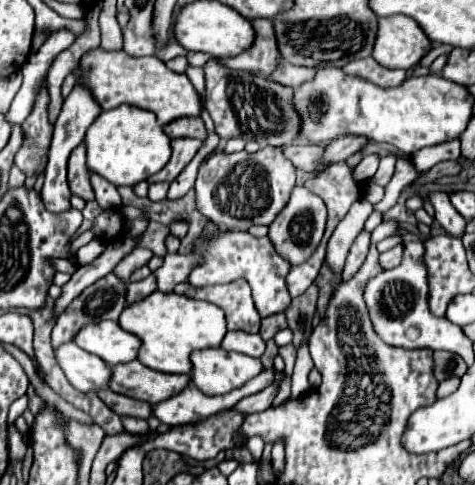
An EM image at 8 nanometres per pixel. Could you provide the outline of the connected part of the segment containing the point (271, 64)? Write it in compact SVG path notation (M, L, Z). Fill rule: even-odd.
M259 18L251 20L255 28L255 44L235 58L221 58L227 68L243 70L243 72L261 72L263 76L271 76L281 66L281 54L277 50L277 36L273 34L273 20Z

